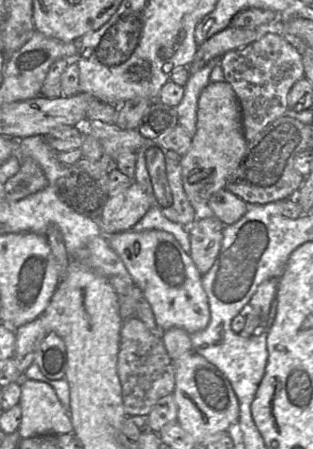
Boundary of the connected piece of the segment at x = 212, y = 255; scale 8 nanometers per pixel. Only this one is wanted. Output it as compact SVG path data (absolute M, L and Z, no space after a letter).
M213 215L198 218L189 226L189 256L202 275L211 268L219 254L224 227Z

